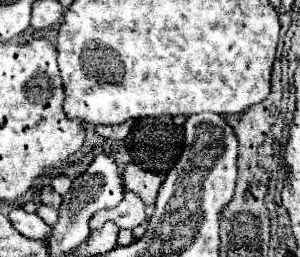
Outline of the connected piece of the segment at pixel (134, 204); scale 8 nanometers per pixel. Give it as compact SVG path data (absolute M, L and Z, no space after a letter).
M126 192L124 200L112 208L112 210L100 210L90 218L90 230L98 230L104 226L104 222L116 222L120 228L136 228L146 220L146 204L138 194Z

